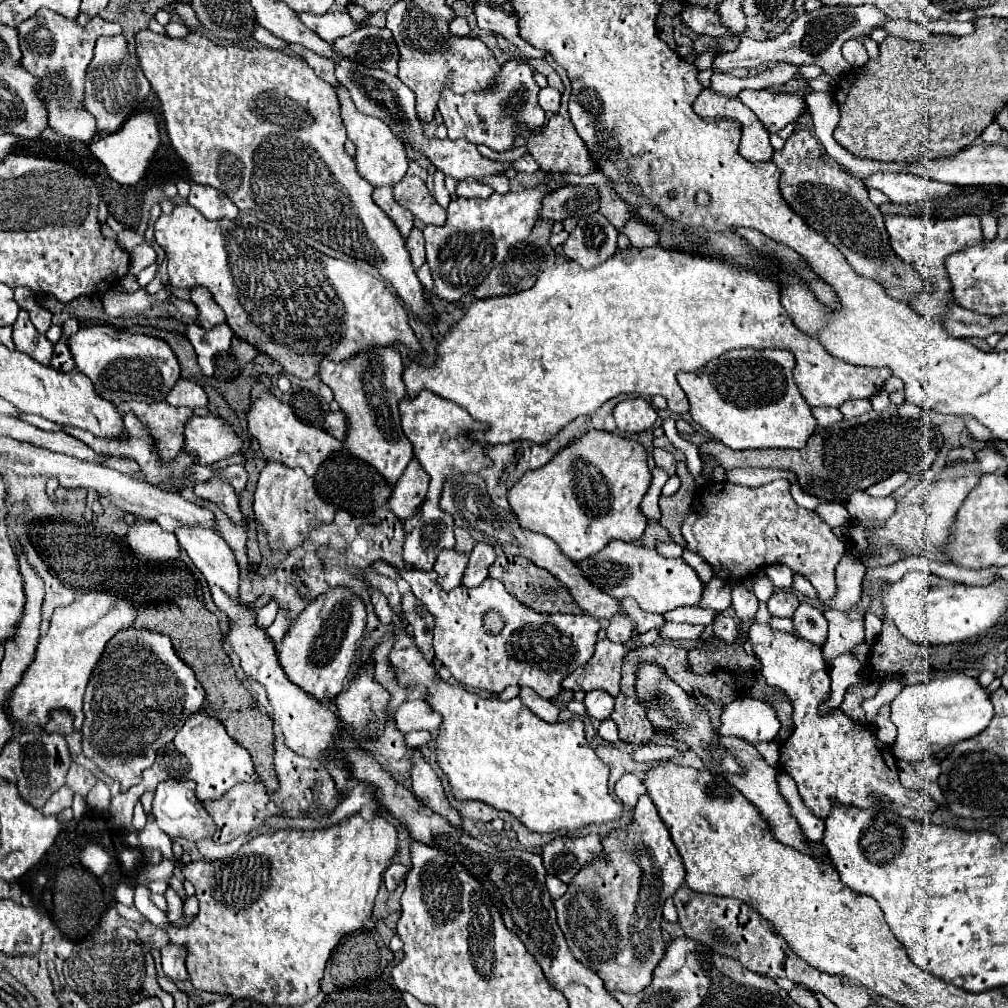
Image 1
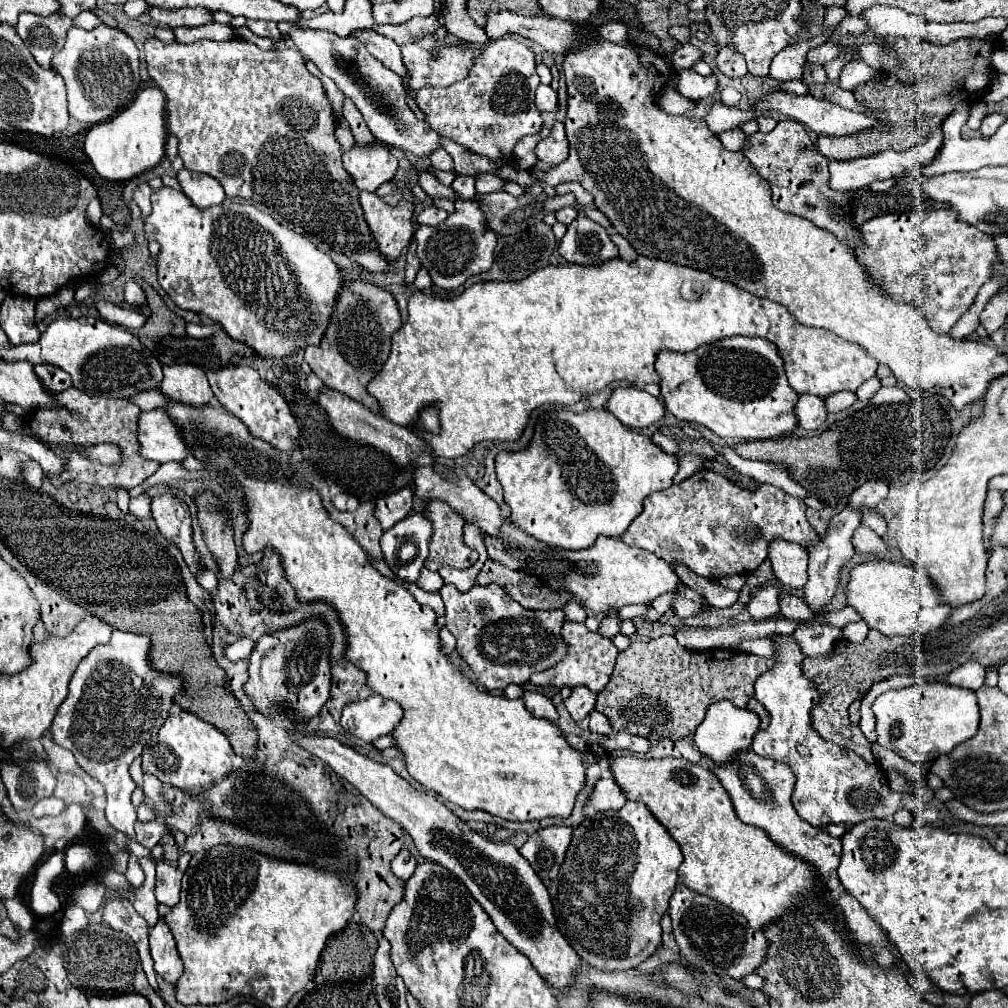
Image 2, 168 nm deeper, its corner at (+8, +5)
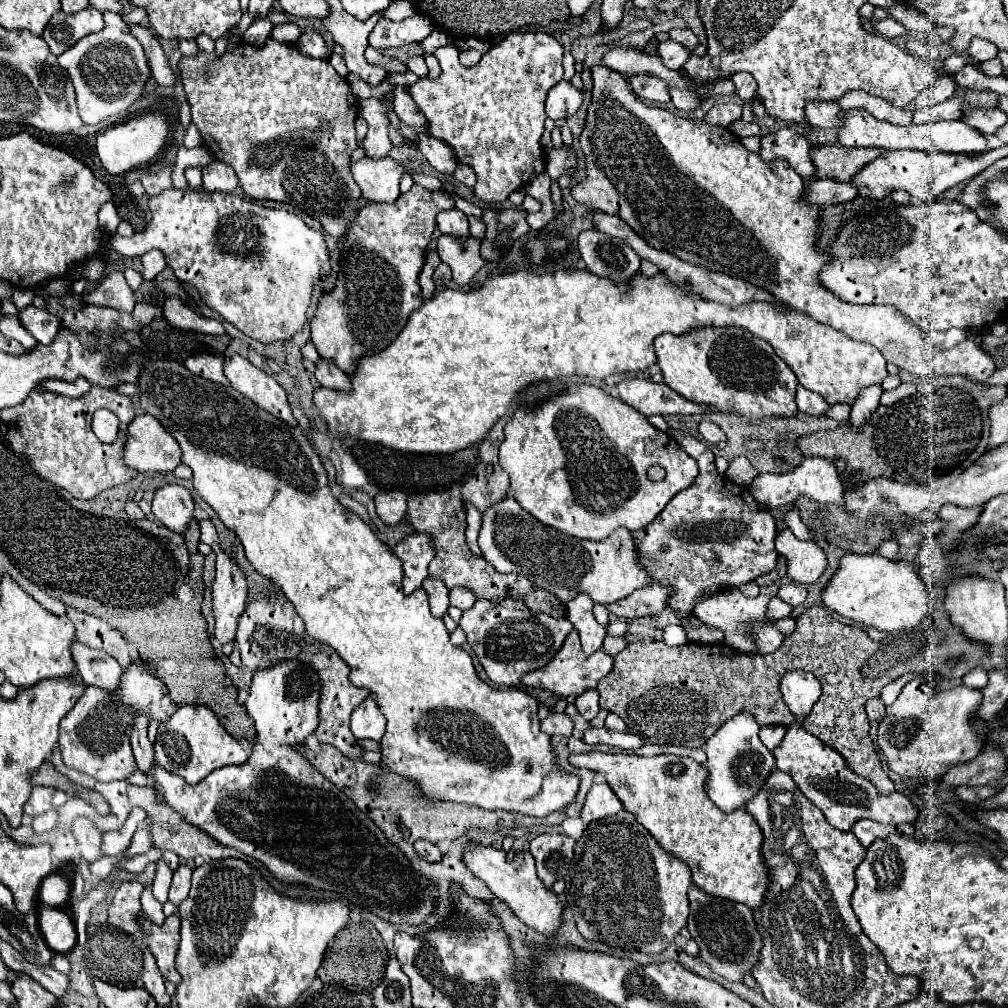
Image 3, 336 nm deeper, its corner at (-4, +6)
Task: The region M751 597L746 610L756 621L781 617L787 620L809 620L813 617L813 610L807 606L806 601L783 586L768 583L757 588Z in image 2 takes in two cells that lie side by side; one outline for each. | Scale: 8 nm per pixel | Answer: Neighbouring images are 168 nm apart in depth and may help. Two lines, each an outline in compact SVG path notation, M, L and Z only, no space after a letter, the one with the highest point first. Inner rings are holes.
M767 584L757 588L747 604L747 612L756 621L781 618L780 596L787 590L783 586Z
M787 590L781 594L780 611L781 616L787 620L809 620L813 617L813 610L794 591Z

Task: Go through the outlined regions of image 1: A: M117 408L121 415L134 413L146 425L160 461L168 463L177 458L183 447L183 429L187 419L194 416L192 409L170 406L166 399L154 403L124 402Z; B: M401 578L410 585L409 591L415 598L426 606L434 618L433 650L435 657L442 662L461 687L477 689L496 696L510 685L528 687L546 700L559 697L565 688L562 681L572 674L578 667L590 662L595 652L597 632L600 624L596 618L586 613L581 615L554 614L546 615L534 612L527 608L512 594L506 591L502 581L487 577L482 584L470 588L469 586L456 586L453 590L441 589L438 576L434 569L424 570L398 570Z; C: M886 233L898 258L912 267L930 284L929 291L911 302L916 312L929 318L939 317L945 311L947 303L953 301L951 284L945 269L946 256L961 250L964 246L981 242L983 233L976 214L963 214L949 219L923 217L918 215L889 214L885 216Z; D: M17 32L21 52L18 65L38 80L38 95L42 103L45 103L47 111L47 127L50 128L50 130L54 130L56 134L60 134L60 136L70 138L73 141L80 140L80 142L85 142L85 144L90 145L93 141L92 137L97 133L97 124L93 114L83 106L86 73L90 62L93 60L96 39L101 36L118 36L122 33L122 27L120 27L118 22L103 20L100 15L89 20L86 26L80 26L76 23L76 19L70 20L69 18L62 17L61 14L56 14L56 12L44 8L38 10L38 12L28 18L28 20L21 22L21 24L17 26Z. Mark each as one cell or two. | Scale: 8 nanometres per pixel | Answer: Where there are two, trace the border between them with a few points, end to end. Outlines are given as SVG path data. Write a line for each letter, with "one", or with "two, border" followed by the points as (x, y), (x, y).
A: one
B: one
C: one
D: one

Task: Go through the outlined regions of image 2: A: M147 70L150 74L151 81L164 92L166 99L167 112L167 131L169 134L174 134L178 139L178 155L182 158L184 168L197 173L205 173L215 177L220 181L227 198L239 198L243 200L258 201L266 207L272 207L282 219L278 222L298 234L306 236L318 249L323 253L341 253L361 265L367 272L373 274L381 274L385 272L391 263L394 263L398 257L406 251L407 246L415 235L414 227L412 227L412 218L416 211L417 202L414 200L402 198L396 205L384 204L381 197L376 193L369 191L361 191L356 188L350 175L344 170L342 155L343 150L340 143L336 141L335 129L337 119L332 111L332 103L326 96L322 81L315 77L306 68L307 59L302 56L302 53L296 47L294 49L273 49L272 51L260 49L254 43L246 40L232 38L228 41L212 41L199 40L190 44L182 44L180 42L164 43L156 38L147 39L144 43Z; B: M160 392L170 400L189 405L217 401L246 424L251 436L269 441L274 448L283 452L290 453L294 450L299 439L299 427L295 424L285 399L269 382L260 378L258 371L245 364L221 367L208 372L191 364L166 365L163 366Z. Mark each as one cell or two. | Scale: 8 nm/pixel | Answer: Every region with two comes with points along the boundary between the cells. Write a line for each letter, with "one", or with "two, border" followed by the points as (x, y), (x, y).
A: two, border (359, 192), (359, 206), (366, 226), (375, 243), (375, 248), (390, 263)
B: two, border (206, 372), (206, 379), (215, 400)

